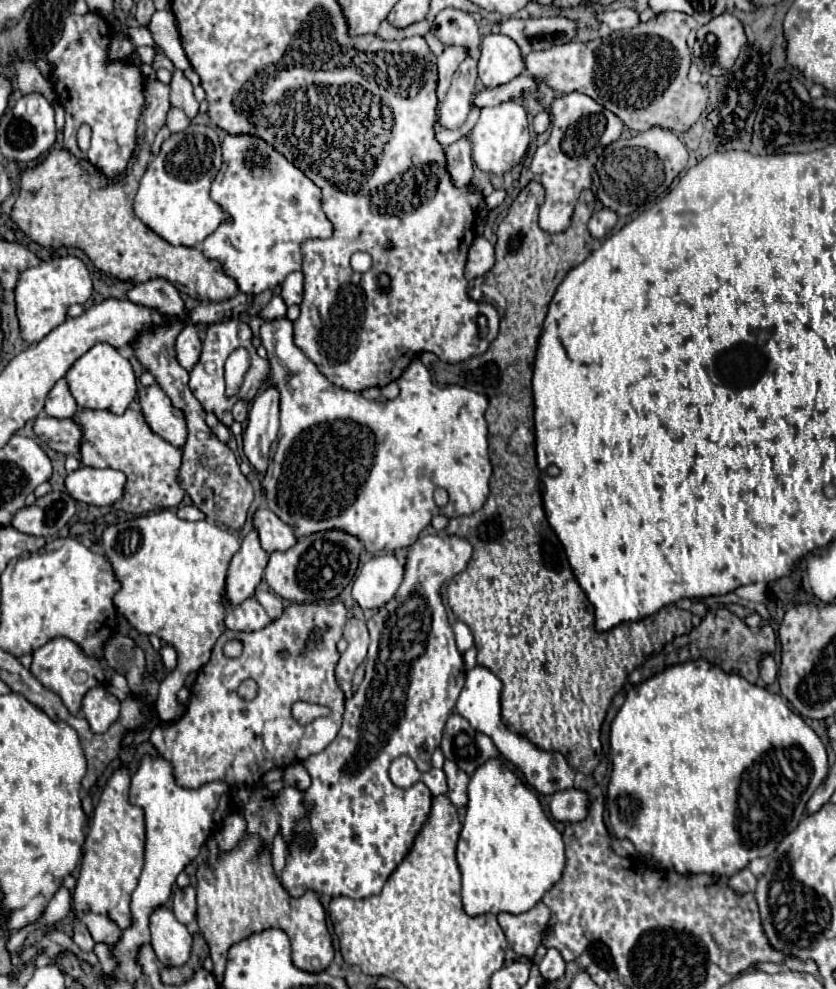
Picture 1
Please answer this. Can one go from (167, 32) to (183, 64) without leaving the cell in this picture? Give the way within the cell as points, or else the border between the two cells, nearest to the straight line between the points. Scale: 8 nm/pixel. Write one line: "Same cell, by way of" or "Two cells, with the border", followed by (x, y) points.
Same cell, by way of (170, 48)

